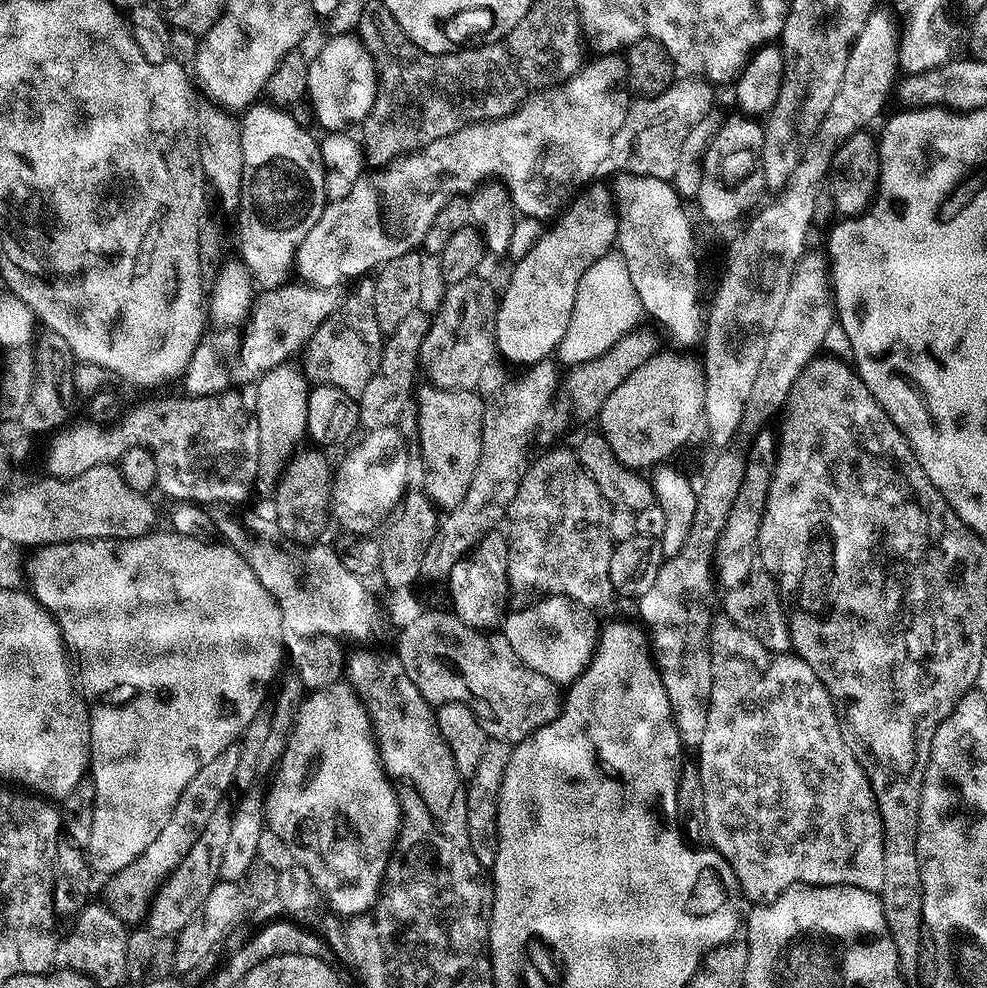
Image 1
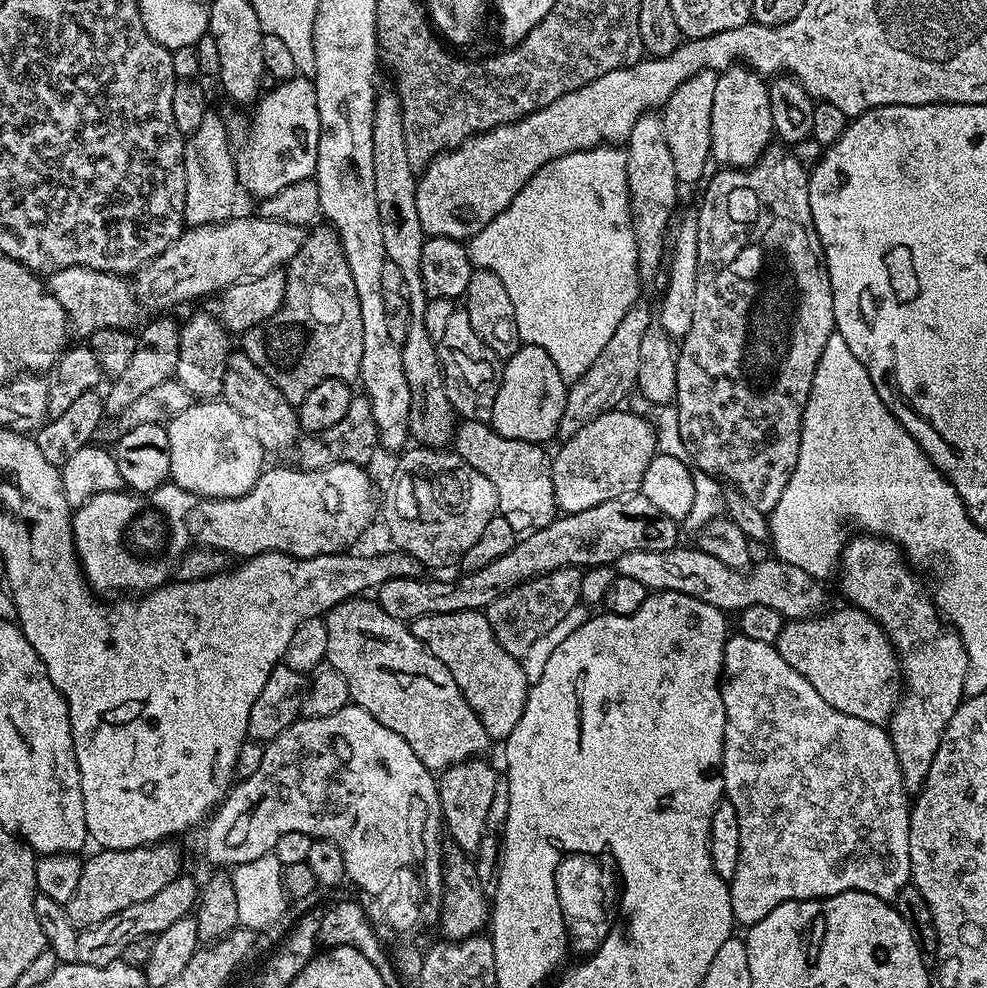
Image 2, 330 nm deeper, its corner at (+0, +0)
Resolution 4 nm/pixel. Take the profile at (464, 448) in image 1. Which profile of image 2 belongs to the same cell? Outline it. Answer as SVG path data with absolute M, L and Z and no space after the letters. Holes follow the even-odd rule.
M387 87L377 91L374 106L374 198L378 198L378 218L382 222L382 246L386 246L386 259L402 270L412 311L406 342L400 345L402 370L406 370L406 382L410 386L408 435L417 445L425 448L444 448L453 443L458 417L452 409L450 398L446 398L437 341L426 334L424 325L424 311L430 297L422 286L422 246L426 233L416 206L418 176L406 154L400 99L395 87Z

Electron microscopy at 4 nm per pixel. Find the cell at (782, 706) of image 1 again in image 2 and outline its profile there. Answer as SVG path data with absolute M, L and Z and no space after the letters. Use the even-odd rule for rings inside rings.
M739 634L729 635L728 641L724 643L724 670L720 674L720 693L722 694L722 706L726 710L726 730L724 731L724 749L722 750L720 773L724 779L724 796L732 803L734 810L738 813L738 830L742 834L742 846L738 850L738 870L735 878L730 881L733 921L737 925L751 926L758 923L762 918L766 918L766 914L770 914L770 910L774 910L774 906L782 906L782 902L787 900L823 900L843 892L865 892L866 894L874 894L879 900L895 901L898 890L902 890L902 886L909 884L912 879L912 867L910 866L910 793L904 786L902 770L898 766L898 758L894 754L892 739L888 736L887 731L879 724L871 724L862 718L842 714L842 710L834 710L834 706L822 702L822 694L818 694L818 690L814 690L814 686L810 686L810 682L806 682L806 678L802 678L802 674L798 674L798 670L794 670L794 666L789 666L786 658L782 658L782 654L778 654L775 644L758 642L758 638L746 638Z

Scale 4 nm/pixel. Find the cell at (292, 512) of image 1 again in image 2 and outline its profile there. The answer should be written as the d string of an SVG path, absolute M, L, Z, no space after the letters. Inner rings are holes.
M242 350L233 351L229 355L224 371L222 398L227 404L234 406L238 414L242 414L265 453L284 452L288 447L289 451L299 441L302 429L297 405L291 404L280 393L278 386L274 386L274 382L270 382L270 378L266 378L266 374L262 374L262 370L258 370L258 366L254 366L254 362L250 362L250 358Z

